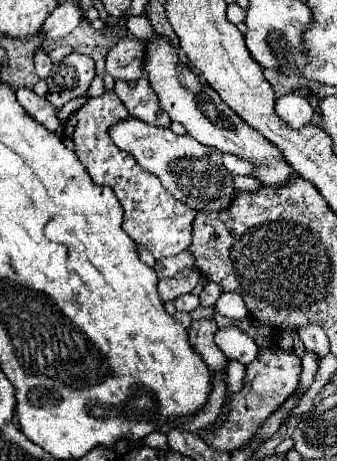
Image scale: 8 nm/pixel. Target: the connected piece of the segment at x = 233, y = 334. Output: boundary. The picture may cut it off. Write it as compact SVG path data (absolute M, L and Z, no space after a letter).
M219 328L219 332L215 334L215 342L227 358L237 360L245 366L251 364L259 352L255 340L237 328Z

